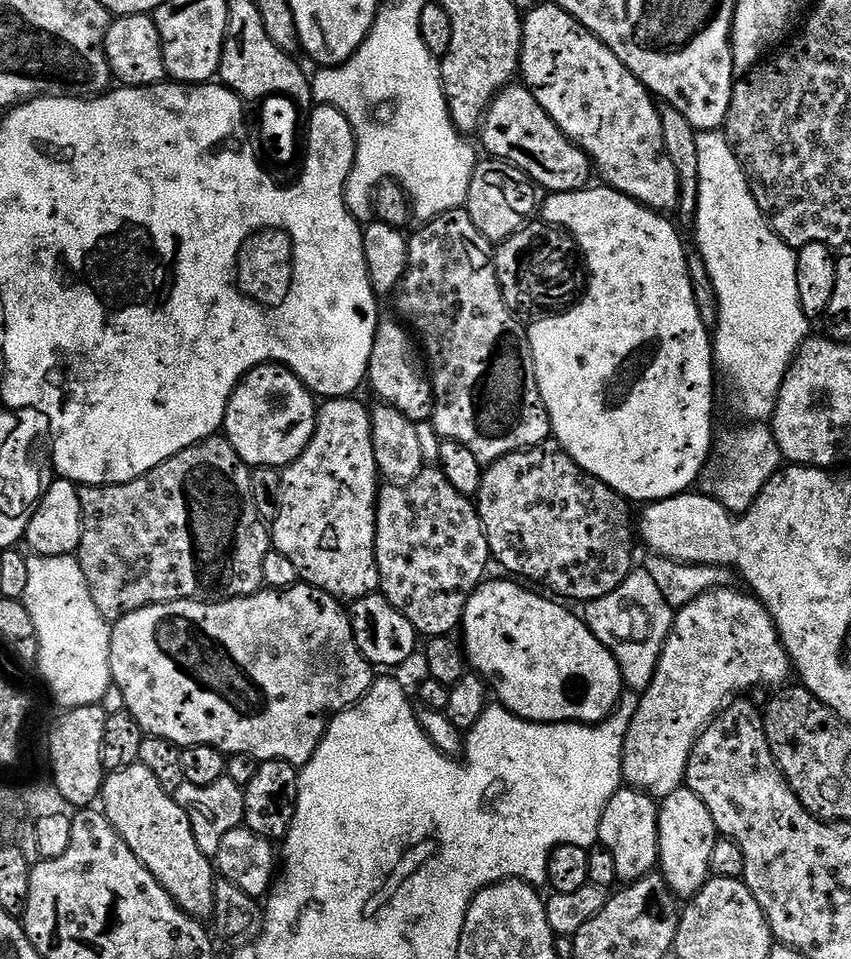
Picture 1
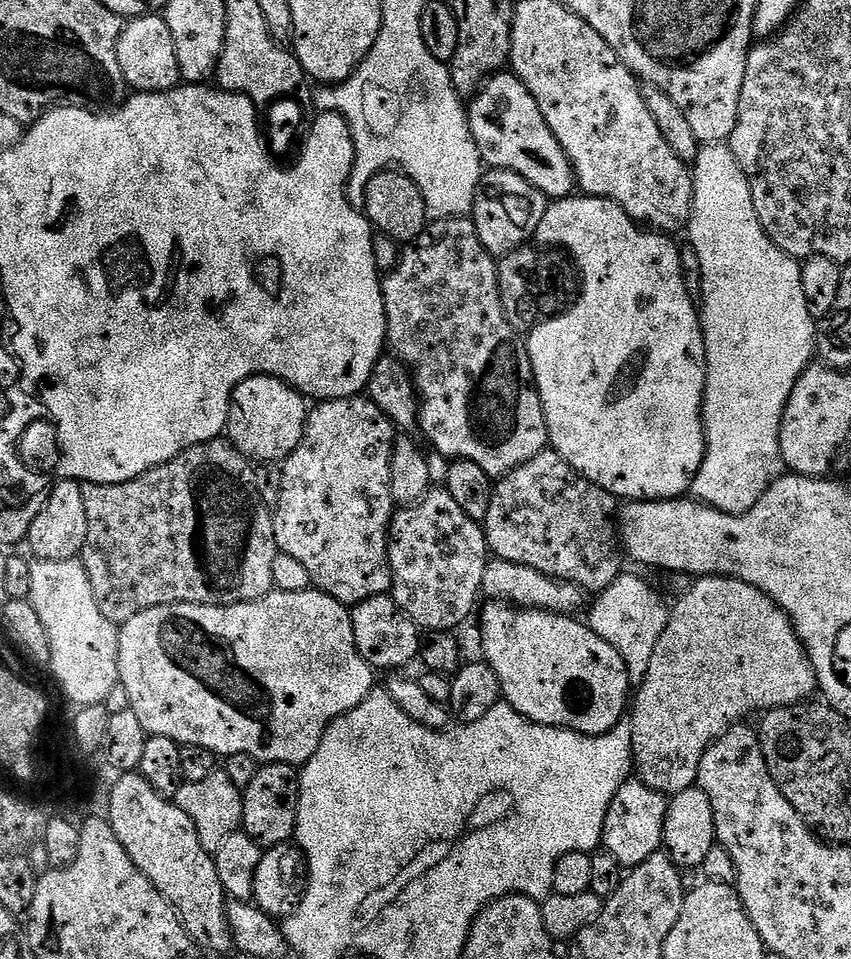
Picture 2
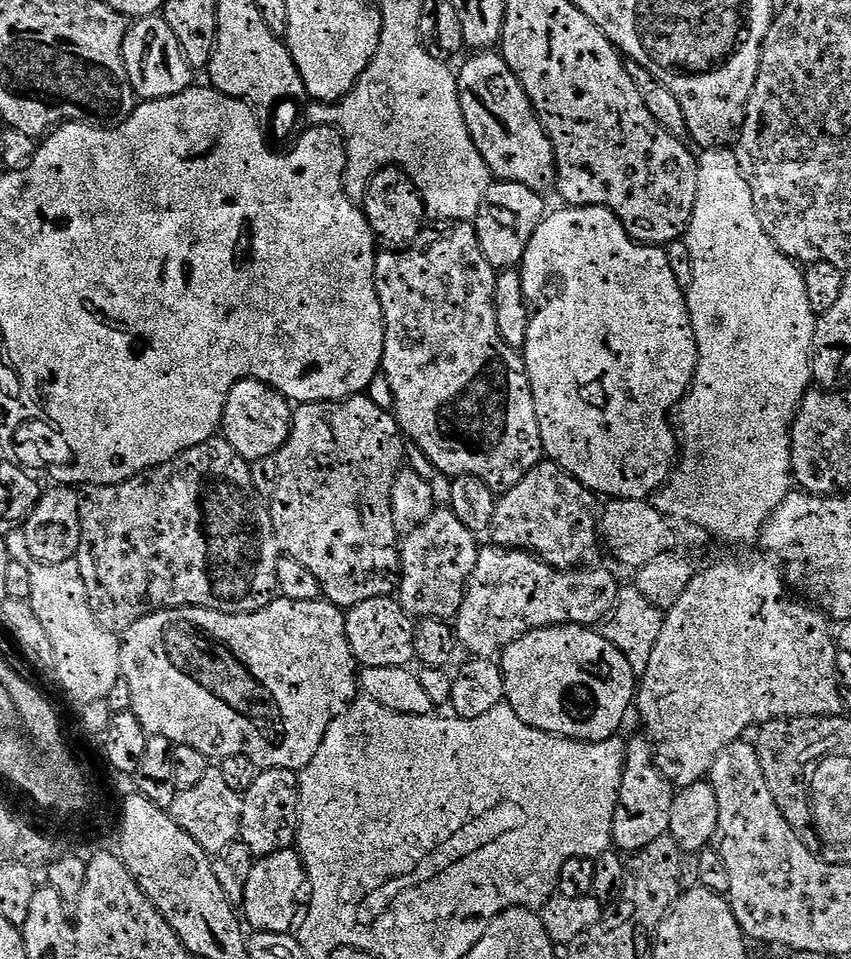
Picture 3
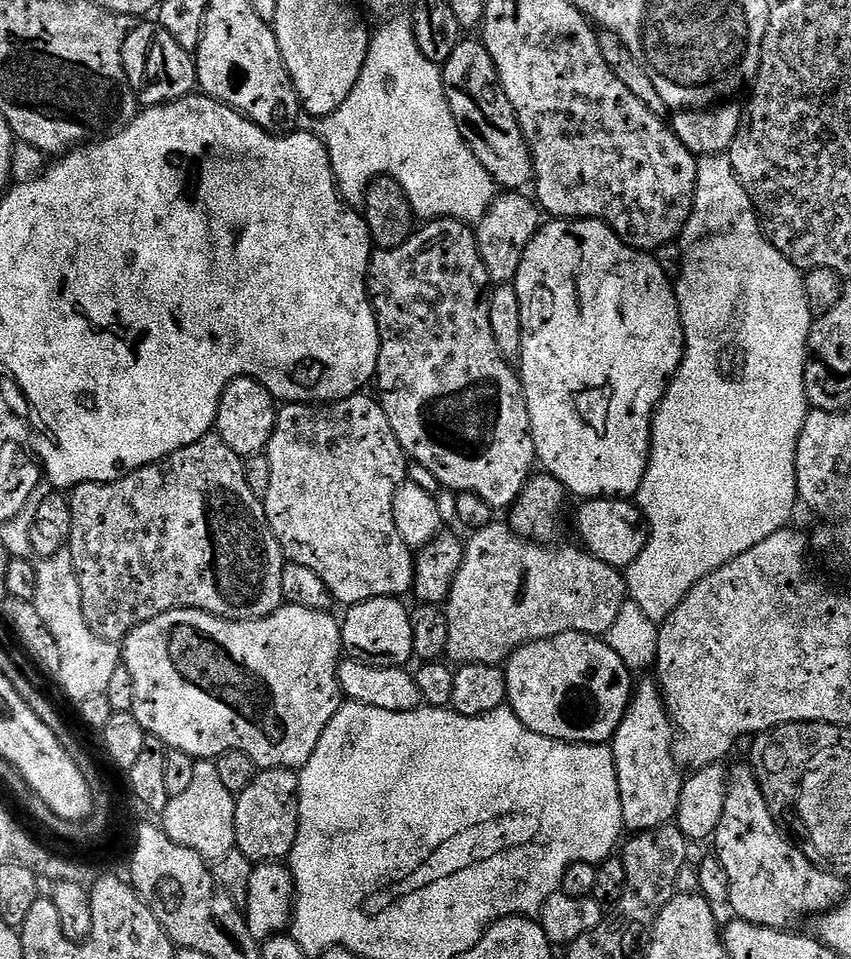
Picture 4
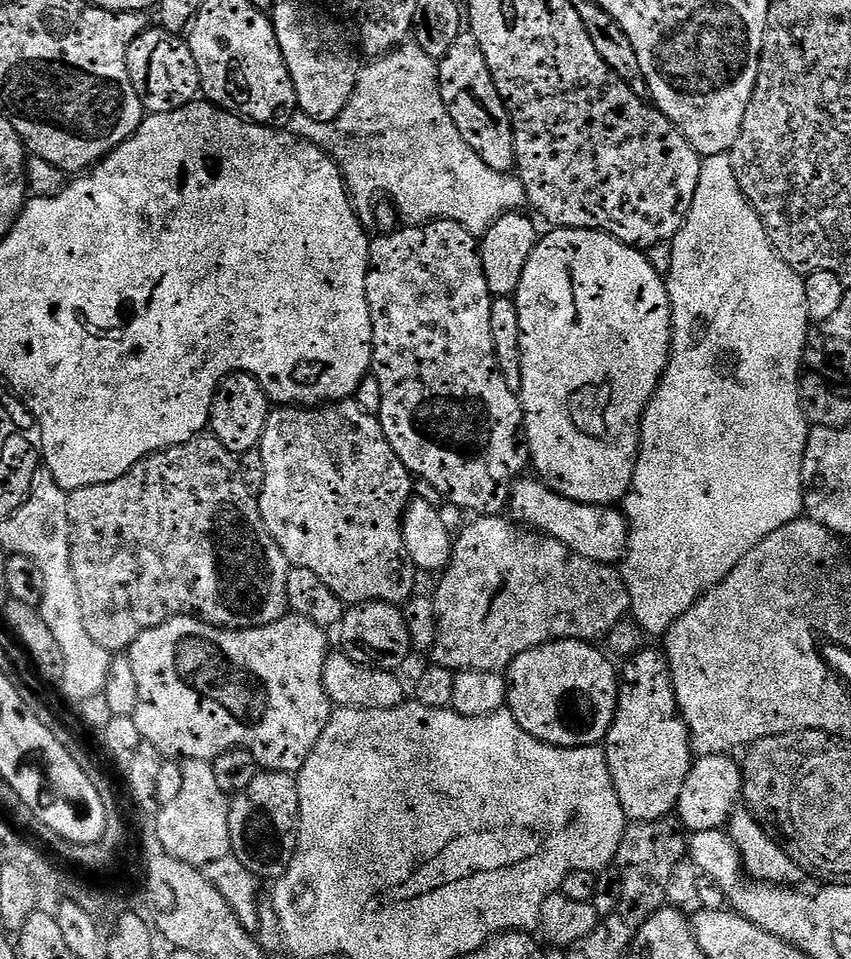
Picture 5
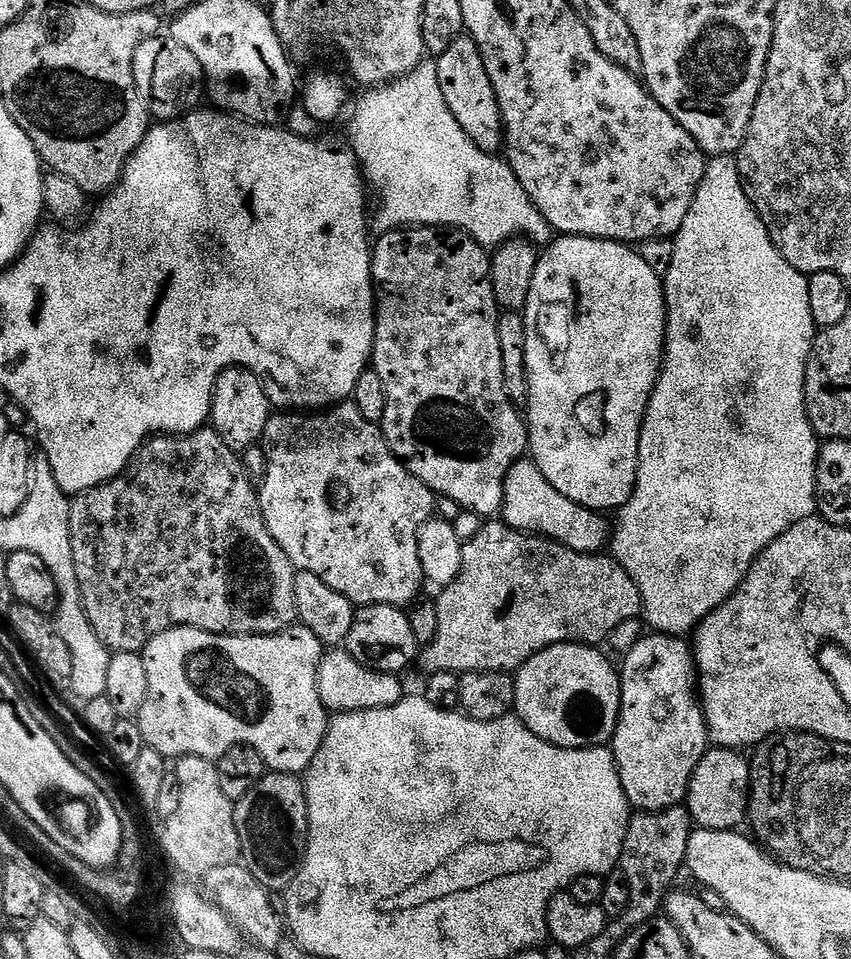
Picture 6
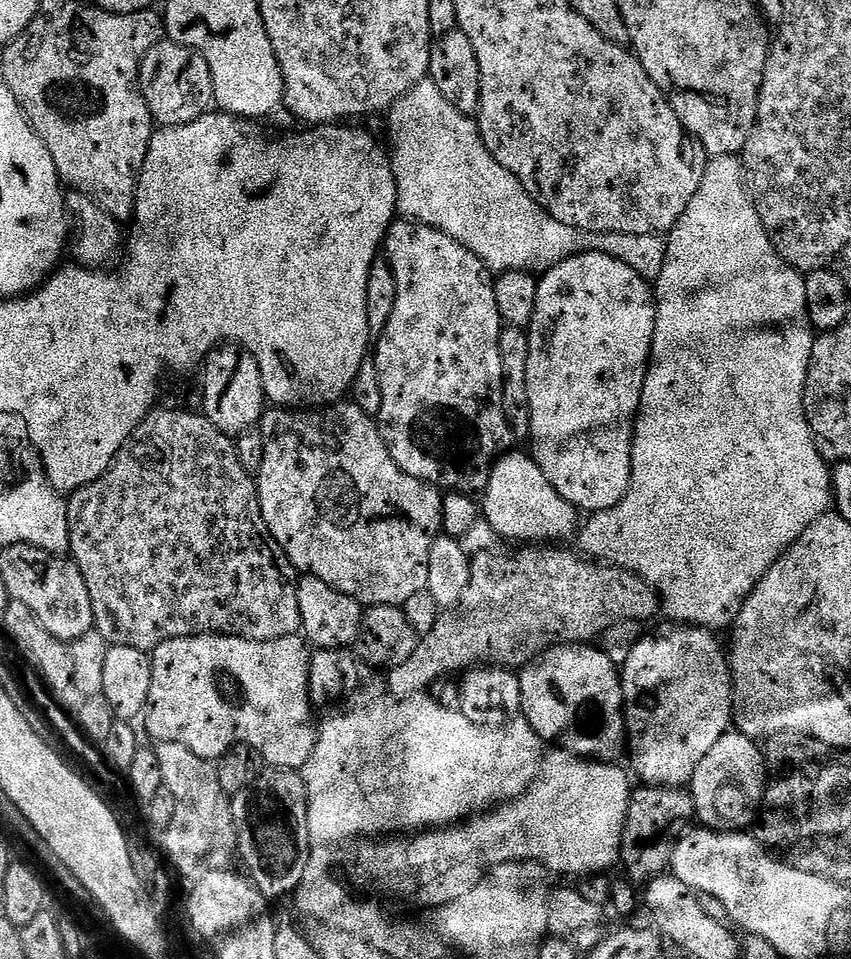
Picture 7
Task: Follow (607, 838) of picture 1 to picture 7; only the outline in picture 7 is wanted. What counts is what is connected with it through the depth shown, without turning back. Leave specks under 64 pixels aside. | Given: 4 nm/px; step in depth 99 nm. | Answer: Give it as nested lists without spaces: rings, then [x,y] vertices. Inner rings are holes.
[[[692,634],[696,636],[648,636],[645,640],[640,640],[632,649],[628,652],[628,657],[625,658],[624,664],[622,660],[622,683],[624,686],[624,702],[626,705],[626,711],[624,713],[624,723],[626,725],[626,748],[630,753],[632,752],[632,768],[631,771],[634,773],[636,771],[636,776],[640,779],[639,783],[641,785],[647,786],[650,789],[659,789],[659,788],[683,788],[685,786],[691,785],[692,779],[694,778],[694,770],[698,770],[698,762],[702,762],[702,758],[706,758],[706,754],[714,746],[714,742],[718,742],[718,738],[725,736],[731,727],[732,721],[732,678],[731,673],[727,669],[726,658],[722,649],[722,644],[715,640],[715,635],[712,634]]]

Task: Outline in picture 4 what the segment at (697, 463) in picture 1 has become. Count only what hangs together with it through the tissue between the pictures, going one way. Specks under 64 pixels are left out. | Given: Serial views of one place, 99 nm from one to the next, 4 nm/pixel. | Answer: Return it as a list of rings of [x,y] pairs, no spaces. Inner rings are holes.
[[[552,218],[537,232],[530,246],[526,246],[522,266],[518,266],[514,281],[522,310],[522,354],[518,361],[518,375],[524,387],[524,397],[530,414],[536,459],[547,475],[562,482],[569,494],[573,497],[581,496],[579,499],[584,502],[635,497],[636,491],[642,486],[642,478],[648,465],[648,452],[652,448],[652,416],[684,357],[684,331],[680,307],[676,301],[676,289],[670,276],[668,280],[664,273],[663,266],[652,256],[655,255],[625,244],[616,231],[601,220]]]

